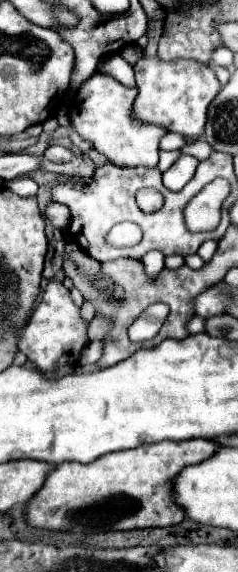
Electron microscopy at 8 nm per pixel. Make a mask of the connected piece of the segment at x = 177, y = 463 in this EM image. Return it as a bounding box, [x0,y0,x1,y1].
[23,439,219,533]

